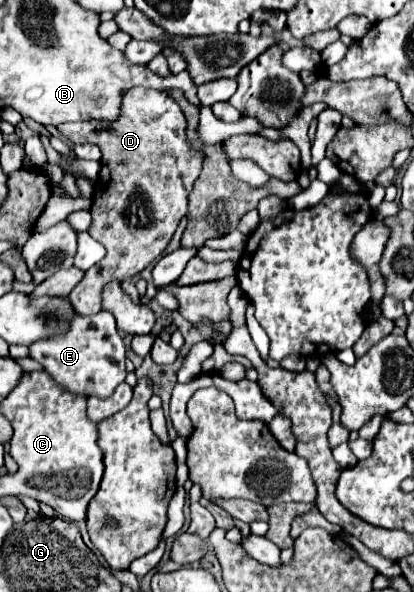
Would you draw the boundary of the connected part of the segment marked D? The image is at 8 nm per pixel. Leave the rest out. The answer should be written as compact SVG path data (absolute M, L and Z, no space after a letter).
M135 87L123 93L121 101L121 115L115 121L81 121L81 123L63 123L59 125L59 133L69 139L71 143L93 143L101 149L101 171L95 183L93 205L91 205L91 227L89 235L97 239L105 249L107 255L103 261L93 265L85 271L83 281L75 285L75 289L67 295L73 309L83 315L93 315L101 311L101 289L111 279L127 279L137 277L141 269L145 269L153 259L161 255L167 247L173 231L177 229L181 217L187 213L187 195L199 177L203 153L193 151L185 141L185 127L187 121L179 109L179 105L159 89L145 89Z

